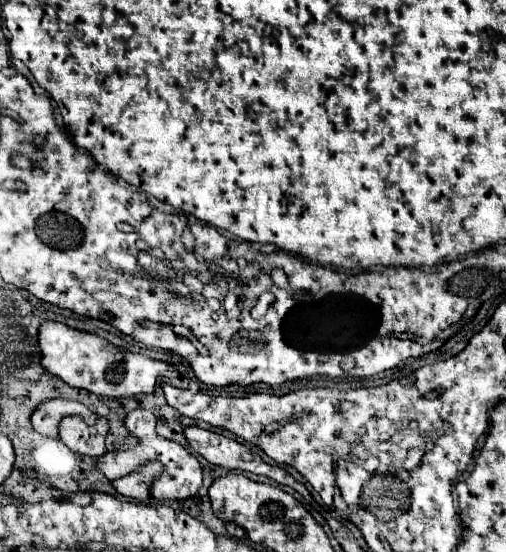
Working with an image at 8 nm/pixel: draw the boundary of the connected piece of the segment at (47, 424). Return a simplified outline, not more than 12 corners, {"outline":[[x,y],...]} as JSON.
{"outline":[[50,399],[32,413],[40,435],[58,437],[66,415],[80,415],[88,425],[98,421],[86,405]]}

